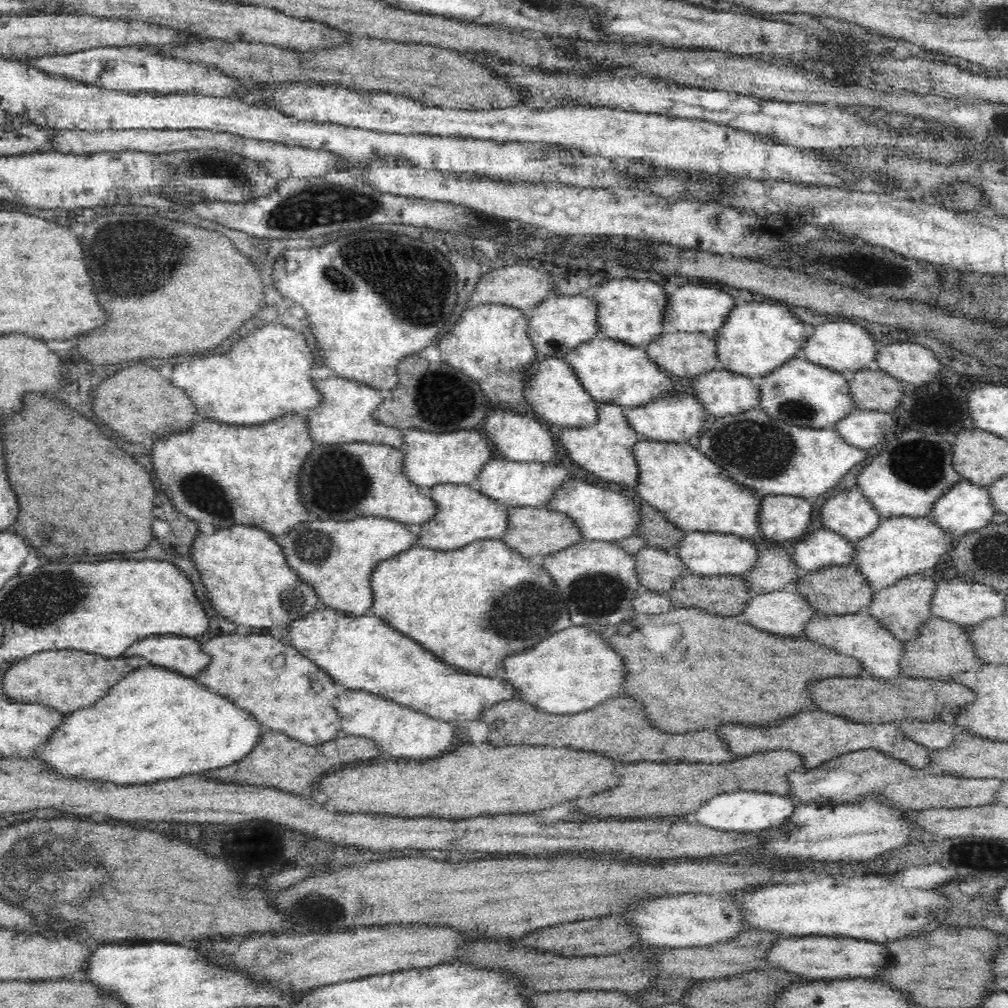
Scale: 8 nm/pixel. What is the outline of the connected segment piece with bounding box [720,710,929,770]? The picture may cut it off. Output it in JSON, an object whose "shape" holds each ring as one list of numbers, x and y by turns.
{"shape":[[804,710,796,716,784,718,770,728,750,728,740,724,730,724,720,728,720,736,728,740,730,752,738,756,748,756,750,752,762,752,762,748,782,748,798,753,802,757,802,768,812,769,825,764,826,760,840,756,846,752,856,752,864,748,871,748,887,754,892,758,904,762,916,769,925,770,928,762,929,750,924,745,916,744,900,732,897,723,866,723,852,721,846,717,826,714,826,712,810,712]]}

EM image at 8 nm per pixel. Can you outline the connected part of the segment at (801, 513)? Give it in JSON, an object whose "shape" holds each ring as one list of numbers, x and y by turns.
{"shape":[[768,495,761,497,758,526,762,534,776,540,792,540,806,533,811,520,812,502,800,496]]}

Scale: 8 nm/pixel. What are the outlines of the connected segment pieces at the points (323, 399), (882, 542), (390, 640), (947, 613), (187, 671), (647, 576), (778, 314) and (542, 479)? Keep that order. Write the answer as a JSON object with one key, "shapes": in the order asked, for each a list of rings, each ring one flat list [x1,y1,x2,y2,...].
{"shapes":[[[326,378,314,380,315,390,319,392,319,404,304,415,307,419,307,430,316,445,338,445,344,443,378,443,394,448,403,447,403,430,387,427,373,418,374,408,382,402,385,393,364,383]],[[926,516,881,517,878,526,854,544,853,564,870,589,888,588,904,576,921,574,936,567,940,557,950,550,951,534]],[[318,604,302,620,296,620,290,624,290,640,292,640,292,646,302,656,310,658,316,666,320,666,326,674,330,674,330,678,334,678,338,684,414,708,418,712,433,716,436,720,446,720,446,722,454,722,454,724,476,720,486,708,490,708,498,702,510,700,512,696,515,696,514,687,499,678,498,673,490,677,462,673,456,667,443,663,414,640,406,638,406,635,402,636,402,633,388,627,386,623,382,622,382,619,371,613,352,616]],[[950,576,948,580,945,579,935,584,934,596,930,598,930,614,966,627,967,625,980,624,982,620,992,616,1006,614,1003,610,1004,600,1006,600,1006,594,996,592,991,586,961,580,958,576]],[[174,634,148,636,126,650,126,657,142,656,154,666,180,672,182,676,194,676,206,668,210,656,206,656,194,638,178,638]],[[656,547,640,548,631,556,638,583,643,590,666,594,678,576,687,574,675,551,664,551]],[[738,301,727,314,725,324,713,336,717,366,757,382,762,376,800,355,802,342,807,338,804,327,805,324,793,310,780,302]],[[492,458,479,469,476,484,479,491,507,507,544,507,558,486,568,480,568,470,552,462,516,462]]]}

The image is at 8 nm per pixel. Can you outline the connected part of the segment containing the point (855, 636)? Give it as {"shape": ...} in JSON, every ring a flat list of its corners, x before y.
{"shape":[[856,612,840,615,812,614,802,628,803,638,829,646,837,653,854,657,862,665,862,677,896,679,901,675,898,660,902,658,902,641,886,630,870,613]]}

